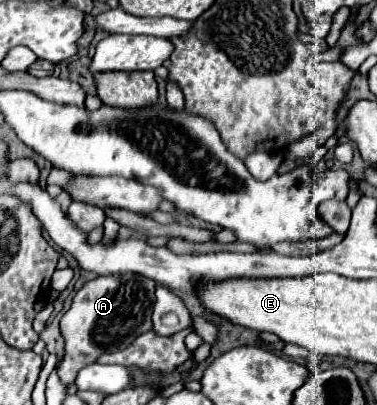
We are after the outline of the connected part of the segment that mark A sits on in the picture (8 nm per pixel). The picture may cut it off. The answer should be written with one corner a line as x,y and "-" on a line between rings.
137,273
99,275
87,281
73,297
71,309
61,317
61,333
65,337
65,357
57,369
63,385
69,385
81,367
91,365
101,353
125,349
133,339
151,329
151,313
155,305
155,281

